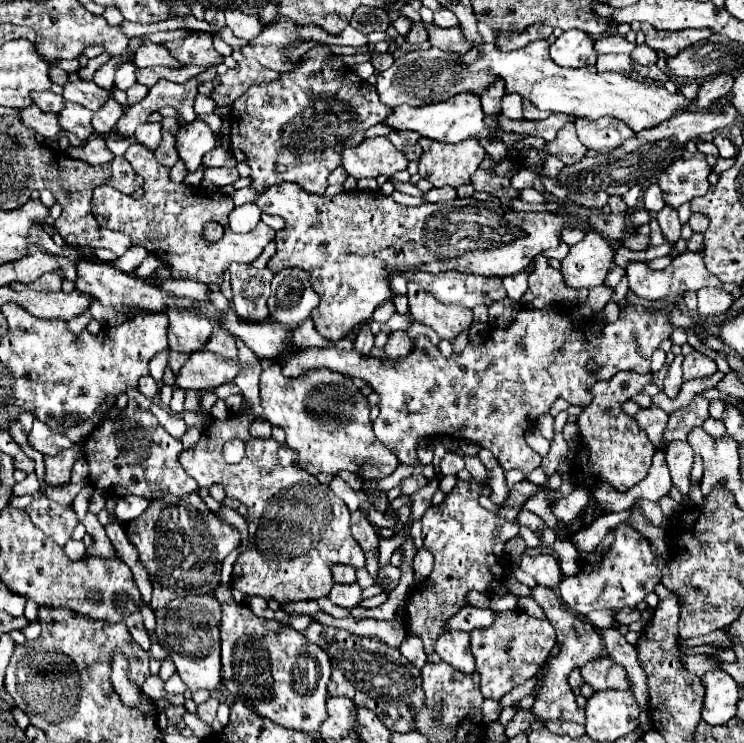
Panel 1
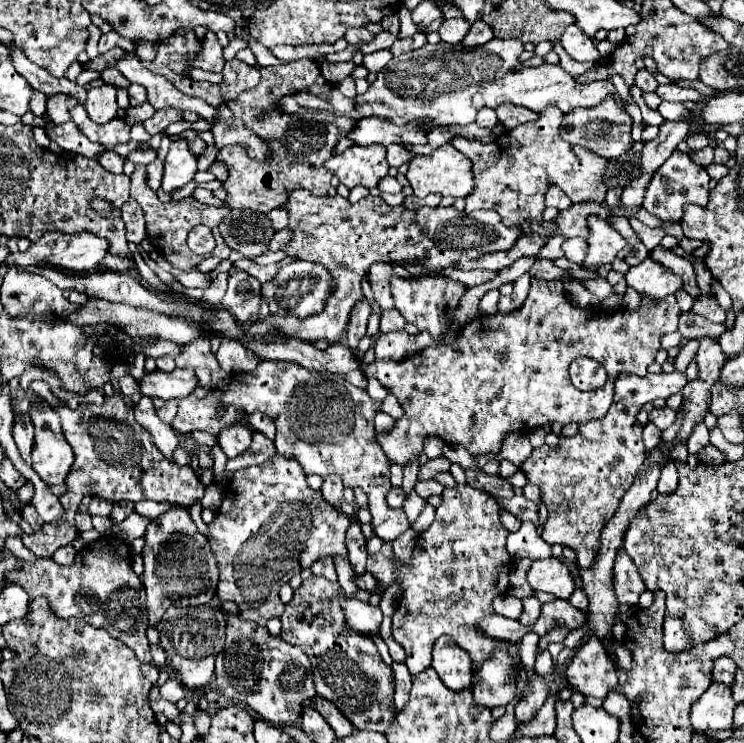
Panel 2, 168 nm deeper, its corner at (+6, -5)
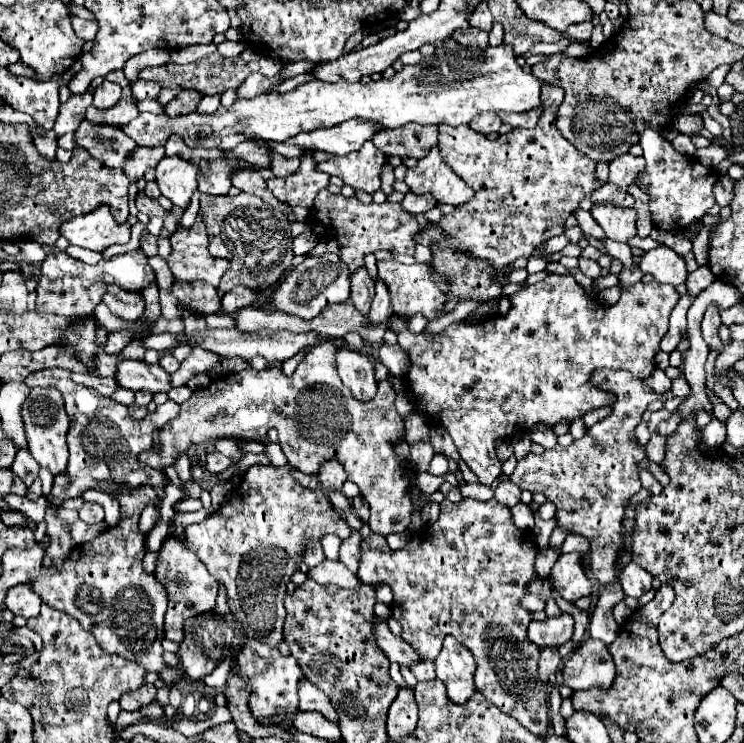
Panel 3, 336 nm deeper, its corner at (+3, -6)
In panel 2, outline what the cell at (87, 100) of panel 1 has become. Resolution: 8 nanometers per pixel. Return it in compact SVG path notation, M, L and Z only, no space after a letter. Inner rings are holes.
M6 43L6 47L10 49L10 55L12 55L12 61L14 61L14 67L18 69L18 73L22 73L26 77L26 81L30 81L30 85L36 89L36 91L42 91L46 95L56 95L56 93L70 93L72 97L76 97L82 105L86 103L86 91L84 87L76 85L76 83L70 83L68 79L58 79L58 77L52 77L50 73L46 73L42 67L36 67L14 43Z

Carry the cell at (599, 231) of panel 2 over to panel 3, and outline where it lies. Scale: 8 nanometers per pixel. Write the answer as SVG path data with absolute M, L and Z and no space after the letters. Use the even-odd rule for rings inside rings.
M601 204L601 206L591 208L591 216L603 228L605 236L615 240L615 242L627 242L633 236L637 236L633 208L621 210L621 208L609 206L609 204Z

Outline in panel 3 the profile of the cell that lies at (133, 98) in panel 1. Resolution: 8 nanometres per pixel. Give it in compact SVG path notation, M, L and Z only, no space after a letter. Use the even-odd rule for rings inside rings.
M137 80L131 84L131 90L133 90L133 96L137 100L145 100L145 98L155 98L161 90L161 86L157 82L145 82L145 80Z

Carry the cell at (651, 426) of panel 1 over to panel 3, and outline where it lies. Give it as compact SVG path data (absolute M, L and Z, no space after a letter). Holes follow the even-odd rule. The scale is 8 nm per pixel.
M653 432L651 434L651 440L647 442L645 446L645 452L647 452L647 458L655 464L661 464L661 460L665 458L665 442L667 442L667 436L659 434L659 432Z

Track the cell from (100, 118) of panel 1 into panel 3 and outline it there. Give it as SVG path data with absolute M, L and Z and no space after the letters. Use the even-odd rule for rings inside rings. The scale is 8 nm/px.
M103 82L99 88L93 92L93 106L99 110L113 108L121 98L121 86L115 82Z

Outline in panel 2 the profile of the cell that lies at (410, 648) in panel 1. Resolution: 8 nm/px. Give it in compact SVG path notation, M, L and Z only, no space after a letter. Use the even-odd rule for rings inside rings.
M392 663L392 673L394 673L394 707L398 713L406 707L406 701L410 697L412 677L404 663Z

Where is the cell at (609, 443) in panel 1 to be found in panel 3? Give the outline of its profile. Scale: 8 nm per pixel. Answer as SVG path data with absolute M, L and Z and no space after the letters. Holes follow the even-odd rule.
M593 370L591 384L603 392L611 392L617 398L611 416L599 420L585 432L583 438L575 440L567 448L555 446L543 454L529 452L517 462L517 468L509 480L521 490L545 494L547 500L557 506L557 526L563 526L571 534L581 534L589 540L589 568L601 584L609 584L615 578L617 554L623 546L623 508L641 488L639 464L647 460L645 448L641 448L635 438L635 428L641 422L649 402L659 400L661 394L653 392L645 380L627 370Z

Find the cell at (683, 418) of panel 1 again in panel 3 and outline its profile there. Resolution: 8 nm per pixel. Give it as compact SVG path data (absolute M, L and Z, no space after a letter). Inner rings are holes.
M711 306L707 308L705 316L703 316L703 322L701 322L701 330L703 330L703 338L707 342L709 348L721 352L723 350L723 344L721 344L721 338L719 338L719 326L721 326L721 318L719 318L719 308Z

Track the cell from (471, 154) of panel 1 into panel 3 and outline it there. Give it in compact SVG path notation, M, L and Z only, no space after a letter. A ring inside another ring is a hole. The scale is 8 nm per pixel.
M437 146L431 148L431 152L417 162L417 166L407 170L405 184L413 190L413 194L431 194L439 204L459 206L469 202L475 194L473 188L443 162Z

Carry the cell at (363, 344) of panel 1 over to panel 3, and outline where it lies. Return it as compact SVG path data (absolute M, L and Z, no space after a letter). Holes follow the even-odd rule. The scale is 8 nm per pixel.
M357 270L357 274L351 276L351 304L363 314L369 314L371 300L375 294L375 282L367 276L367 270Z

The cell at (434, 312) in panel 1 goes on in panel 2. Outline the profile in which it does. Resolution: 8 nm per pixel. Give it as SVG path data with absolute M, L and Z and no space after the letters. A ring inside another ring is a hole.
M420 275L420 277L408 277L408 279L392 277L390 289L392 289L392 297L394 297L394 307L400 311L400 315L408 323L414 323L418 327L418 331L428 331L434 339L438 339L446 331L448 319L456 311L458 301L460 301L462 293L466 291L466 285L460 281L454 281L450 277Z

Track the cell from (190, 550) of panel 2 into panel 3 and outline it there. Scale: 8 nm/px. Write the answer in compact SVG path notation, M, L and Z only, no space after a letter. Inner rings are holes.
M169 534L159 550L155 578L165 586L167 598L169 598L169 606L167 606L167 614L165 614L165 638L173 640L173 642L181 642L183 640L183 622L191 616L197 616L197 614L203 614L203 612L209 612L215 608L219 582L207 572L207 568L197 558L197 554L193 550L189 550L189 546L175 534Z

